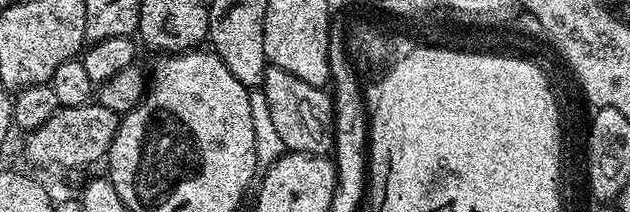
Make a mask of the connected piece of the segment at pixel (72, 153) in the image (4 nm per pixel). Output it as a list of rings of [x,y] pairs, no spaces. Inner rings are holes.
[[[97,104],[61,107],[44,124],[25,135],[26,158],[34,166],[63,166],[66,170],[73,166],[90,166],[101,158],[103,161],[110,153],[110,145],[118,131],[119,121],[119,114]]]

